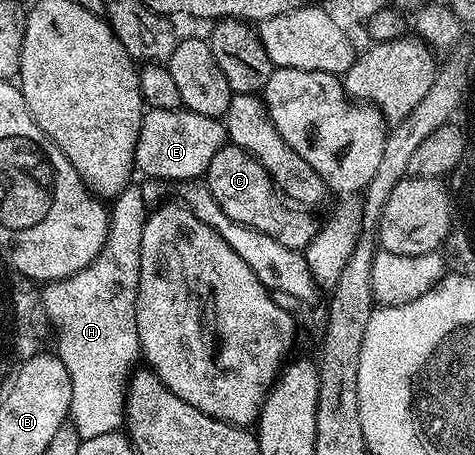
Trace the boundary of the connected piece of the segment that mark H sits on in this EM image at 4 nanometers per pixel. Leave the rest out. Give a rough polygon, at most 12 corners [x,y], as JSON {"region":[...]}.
{"region":[[142,185],[41,290],[80,439],[114,434],[141,358]]}

